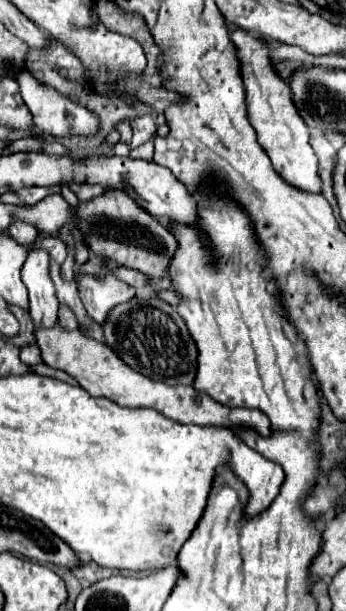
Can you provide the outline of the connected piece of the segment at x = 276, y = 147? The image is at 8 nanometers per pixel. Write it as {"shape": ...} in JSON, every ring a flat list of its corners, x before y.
{"shape":[[228,23,228,29,238,49,242,81,244,81,246,99,248,99,248,117,252,127,258,133,258,143,264,147,264,151,272,159,276,173,288,185,308,193,322,193,322,179,318,175,318,157,308,143,308,127,292,101,290,87,278,77,268,57,268,51,270,51,268,45,258,41,252,33,246,33,240,27,232,27,230,23]]}

